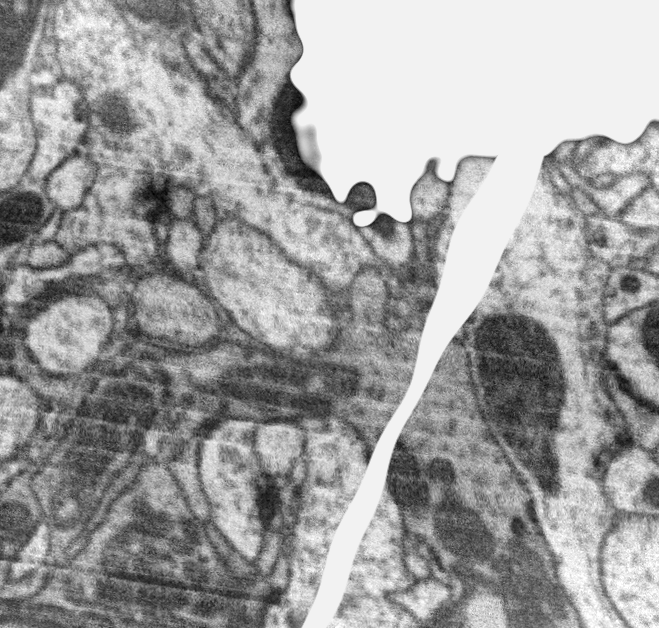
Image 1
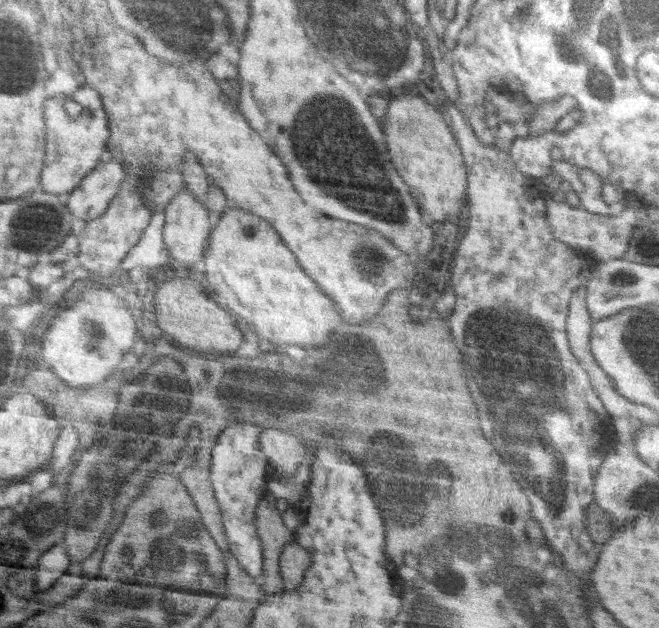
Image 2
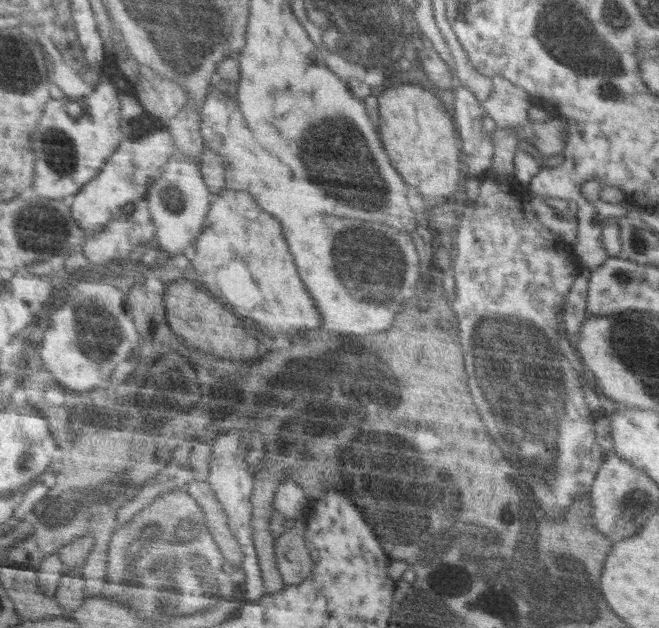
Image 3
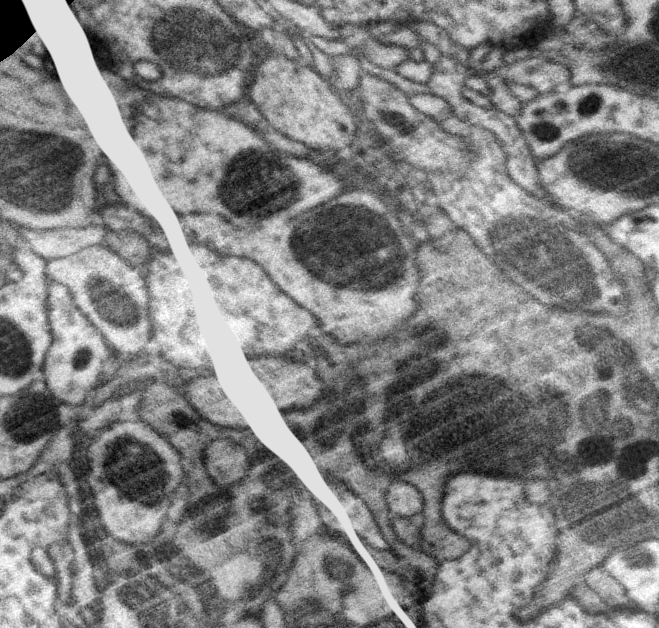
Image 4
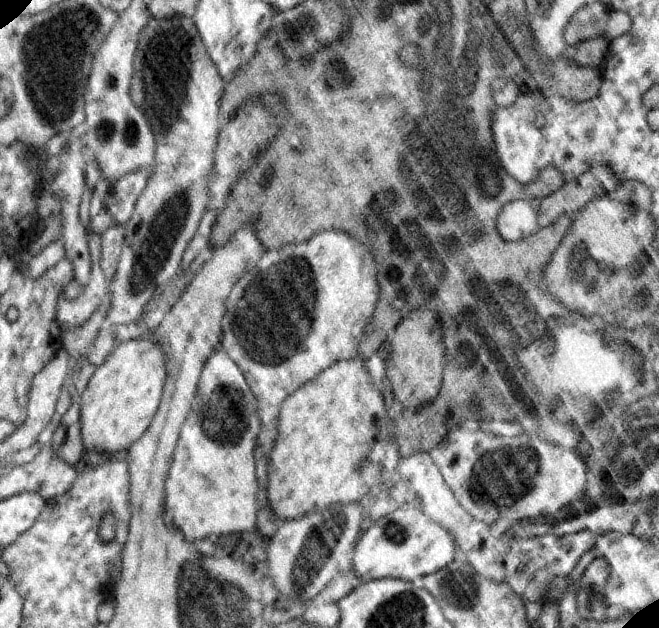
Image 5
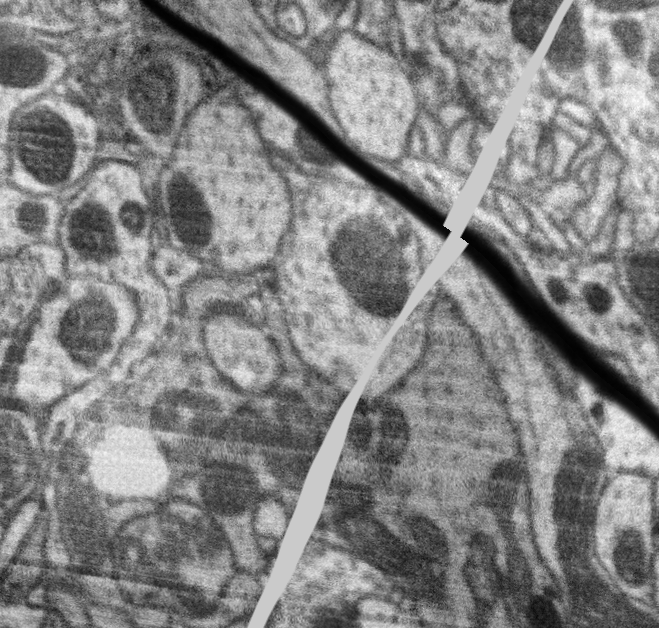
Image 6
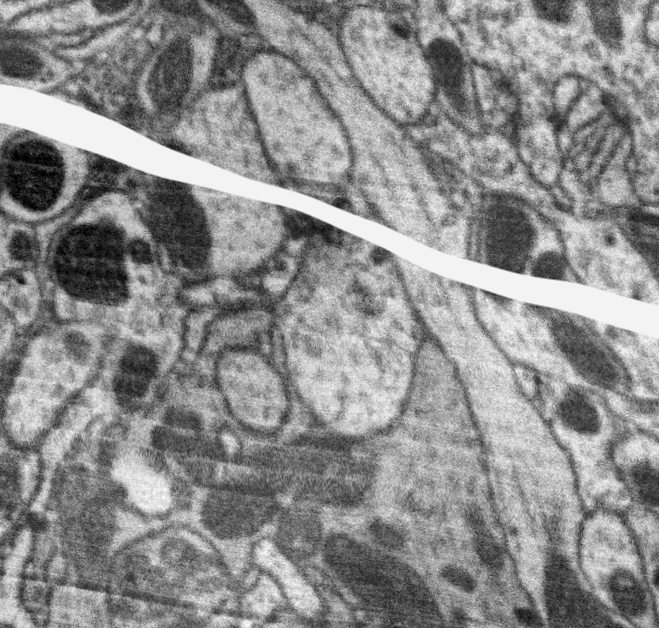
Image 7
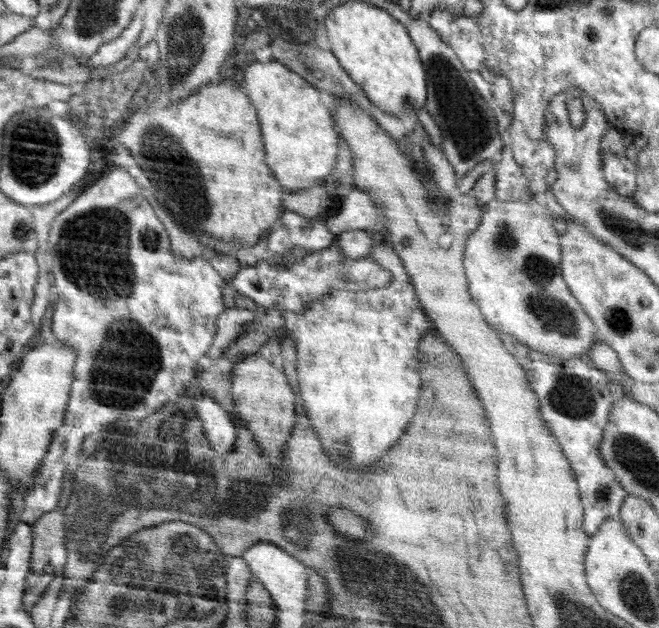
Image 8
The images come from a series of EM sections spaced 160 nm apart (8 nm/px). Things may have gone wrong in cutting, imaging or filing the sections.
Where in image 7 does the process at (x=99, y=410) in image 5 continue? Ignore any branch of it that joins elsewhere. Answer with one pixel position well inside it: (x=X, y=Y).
(x=381, y=47)

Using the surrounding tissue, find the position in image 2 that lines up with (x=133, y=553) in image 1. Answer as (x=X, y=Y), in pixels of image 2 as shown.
(x=145, y=559)

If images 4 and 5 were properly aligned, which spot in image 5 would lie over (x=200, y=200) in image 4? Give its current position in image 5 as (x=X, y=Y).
(x=237, y=463)

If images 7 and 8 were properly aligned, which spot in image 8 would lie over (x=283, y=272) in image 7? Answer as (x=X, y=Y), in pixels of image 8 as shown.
(x=285, y=265)

